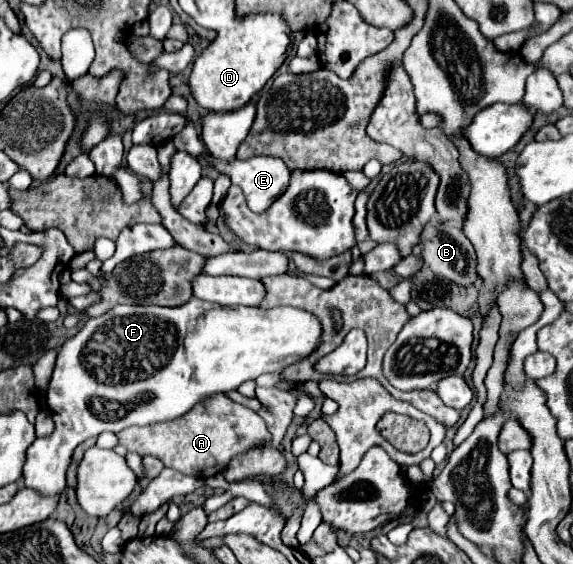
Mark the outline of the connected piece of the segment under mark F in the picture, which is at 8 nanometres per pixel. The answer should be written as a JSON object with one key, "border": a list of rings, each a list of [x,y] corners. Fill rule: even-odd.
{"border":[[[196,298],[186,302],[186,304],[182,304],[182,306],[176,306],[176,308],[166,308],[166,306],[114,306],[110,312],[102,314],[100,318],[86,320],[84,326],[78,330],[78,334],[72,336],[70,340],[66,340],[64,346],[58,350],[56,368],[54,368],[52,380],[50,380],[50,386],[48,386],[48,392],[46,392],[46,404],[48,404],[48,410],[50,410],[50,414],[54,418],[56,430],[48,438],[38,438],[28,448],[28,460],[24,464],[24,486],[40,492],[42,496],[56,496],[56,494],[60,494],[66,488],[66,468],[68,468],[70,456],[72,456],[74,448],[80,442],[84,442],[86,438],[98,436],[100,432],[106,432],[106,430],[116,434],[116,432],[120,432],[124,428],[130,428],[130,426],[148,426],[148,424],[156,424],[156,422],[176,420],[182,414],[186,414],[192,406],[196,406],[202,400],[208,400],[214,394],[220,394],[220,392],[226,394],[230,390],[236,390],[246,380],[254,380],[256,376],[266,374],[266,372],[280,372],[282,366],[288,366],[292,362],[302,360],[304,356],[308,356],[316,348],[316,344],[320,340],[320,334],[322,334],[320,322],[310,312],[304,312],[304,310],[298,310],[298,308],[290,308],[290,306],[280,306],[280,308],[272,308],[272,310],[248,308],[248,306],[232,306],[232,308],[214,306],[214,308],[204,308],[204,302],[196,300]],[[192,318],[196,320],[196,326],[194,326],[194,330],[186,332],[186,324],[190,324]]]}

